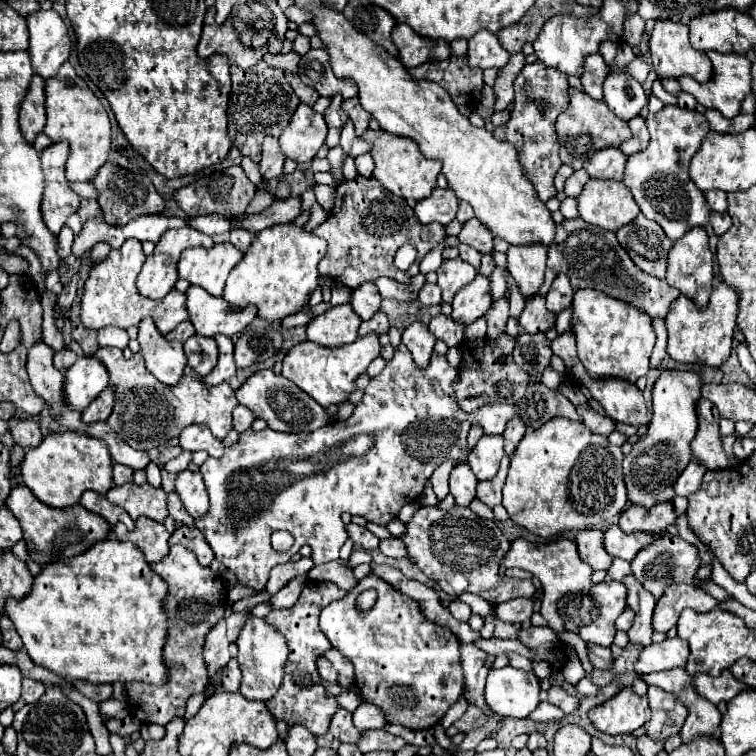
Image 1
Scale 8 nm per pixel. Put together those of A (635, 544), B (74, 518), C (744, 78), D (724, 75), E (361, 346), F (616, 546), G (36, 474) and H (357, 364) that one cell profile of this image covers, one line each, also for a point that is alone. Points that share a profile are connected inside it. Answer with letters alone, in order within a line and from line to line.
A F
B
C D
E H
G

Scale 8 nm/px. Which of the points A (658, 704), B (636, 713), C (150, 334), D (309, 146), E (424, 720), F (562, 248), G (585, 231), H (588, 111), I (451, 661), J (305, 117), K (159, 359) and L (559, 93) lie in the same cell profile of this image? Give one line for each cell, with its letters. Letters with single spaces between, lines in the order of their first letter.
A
B
C K
D J
E I
F G
H
L

